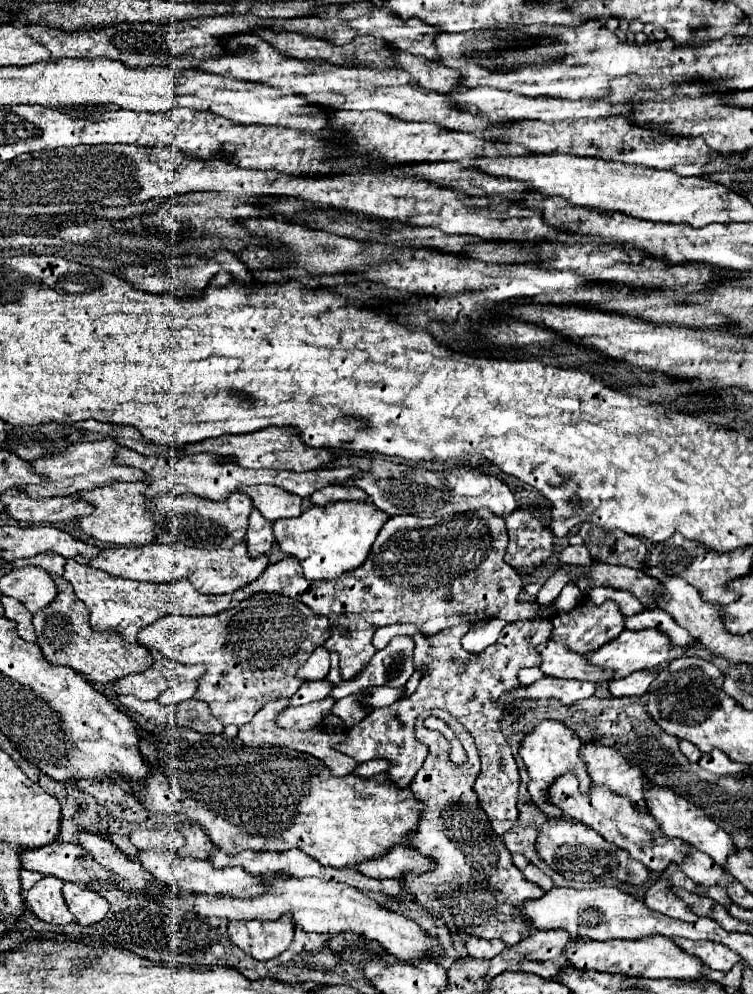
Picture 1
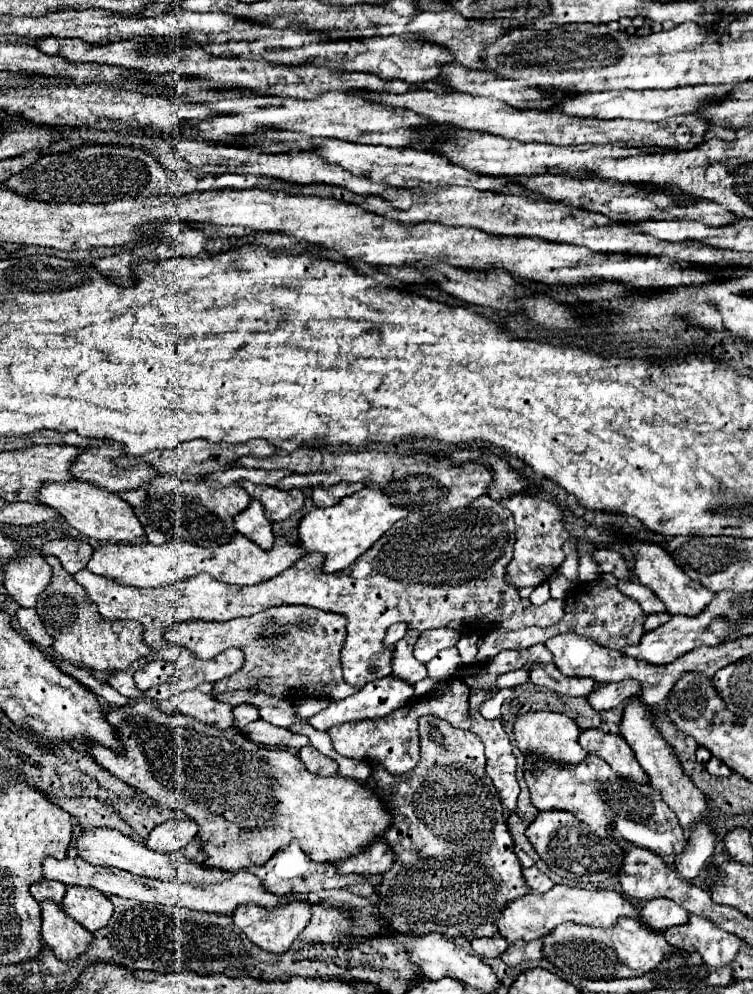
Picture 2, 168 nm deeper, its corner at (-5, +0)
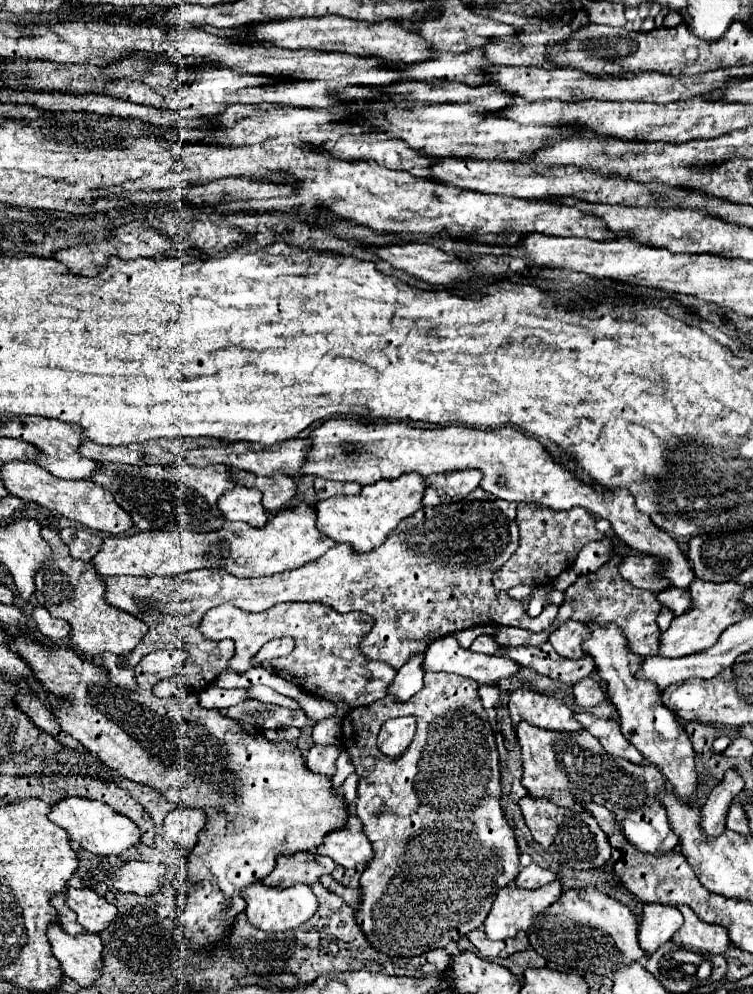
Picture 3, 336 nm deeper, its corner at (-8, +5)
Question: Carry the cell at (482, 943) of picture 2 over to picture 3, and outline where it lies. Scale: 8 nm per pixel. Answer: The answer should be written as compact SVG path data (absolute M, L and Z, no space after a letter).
M474 929L468 933L468 939L474 943L474 947L480 951L482 957L498 957L498 953L504 949L502 941L490 941L482 929Z

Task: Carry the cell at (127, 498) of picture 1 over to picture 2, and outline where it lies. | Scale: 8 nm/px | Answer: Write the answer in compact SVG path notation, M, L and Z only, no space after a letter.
M47 482L41 486L37 500L43 506L55 508L69 526L79 530L81 534L103 540L103 542L135 542L145 536L143 526L133 514L133 508L121 500L117 494L111 494L103 488L83 484L83 482Z

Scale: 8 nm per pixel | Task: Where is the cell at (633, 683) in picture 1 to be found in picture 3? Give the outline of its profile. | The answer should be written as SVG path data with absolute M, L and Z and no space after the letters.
M584 679L582 683L574 685L574 697L576 697L576 703L580 707L594 707L594 705L604 703L606 691L598 681Z

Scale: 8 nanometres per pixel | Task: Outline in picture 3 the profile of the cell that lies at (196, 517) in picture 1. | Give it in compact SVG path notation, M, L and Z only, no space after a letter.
M102 463L102 469L92 475L94 483L106 487L118 505L130 513L134 525L140 531L194 531L210 533L218 531L226 519L218 509L218 499L236 487L230 469L226 465L210 465L204 469L180 463L180 465L118 465Z

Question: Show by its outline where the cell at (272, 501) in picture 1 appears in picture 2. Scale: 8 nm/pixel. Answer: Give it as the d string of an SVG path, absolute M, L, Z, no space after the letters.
M241 480L239 482L247 494L251 498L257 498L263 502L265 506L265 516L267 520L275 522L275 520L285 520L289 518L293 512L301 510L305 504L303 492L293 488L293 490L277 490L273 486L265 486L265 484L251 484L249 480Z

